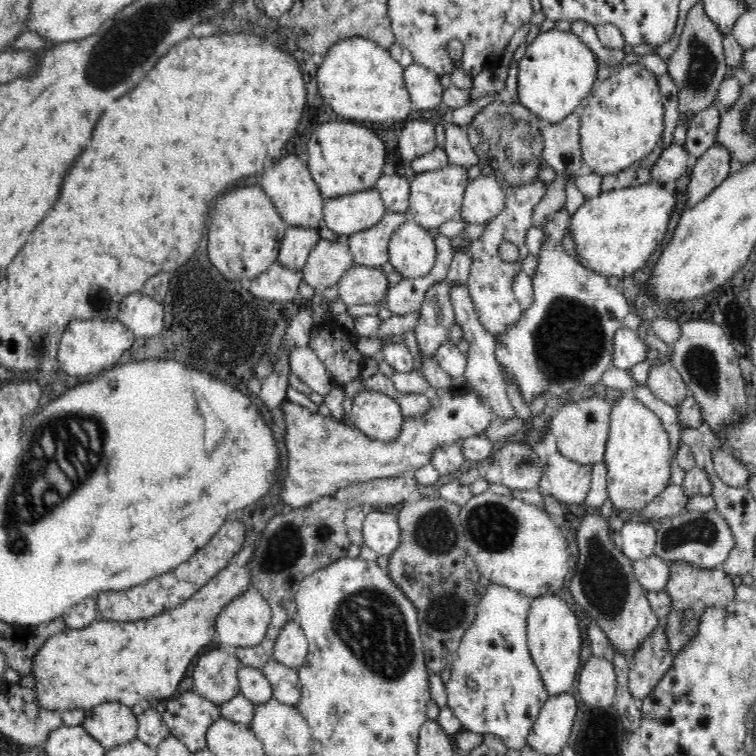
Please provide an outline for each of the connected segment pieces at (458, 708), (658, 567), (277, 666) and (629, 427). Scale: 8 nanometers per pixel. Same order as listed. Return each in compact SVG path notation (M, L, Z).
M492 583L477 606L472 624L465 630L449 668L450 680L445 684L448 694L447 707L462 724L462 730L500 736L509 749L519 751L527 746L526 739L530 728L533 728L540 708L549 698L527 648L527 616L531 603L531 597Z
M656 555L633 561L635 579L646 591L660 592L665 590L669 579L670 566Z
M272 657L260 671L270 683L275 700L288 706L296 706L302 690L297 670Z
M623 394L610 409L604 460L607 468L607 493L613 506L621 510L641 510L670 483L672 452L668 433L660 418L636 397Z

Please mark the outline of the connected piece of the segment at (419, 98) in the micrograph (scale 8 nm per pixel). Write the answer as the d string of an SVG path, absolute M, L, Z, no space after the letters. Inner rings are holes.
M411 64L405 67L405 83L413 107L418 110L430 110L442 102L444 87L440 84L440 76L429 67Z

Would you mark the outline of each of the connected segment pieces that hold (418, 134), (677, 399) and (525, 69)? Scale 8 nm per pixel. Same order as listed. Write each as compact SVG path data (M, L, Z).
M424 119L408 122L398 139L398 150L404 162L424 156L436 146L435 124Z
M669 354L660 365L650 366L645 384L656 395L656 398L673 407L679 407L688 394L682 377L669 361Z
M553 28L538 33L517 63L517 94L520 104L547 122L562 122L592 94L597 64L596 55L572 31Z

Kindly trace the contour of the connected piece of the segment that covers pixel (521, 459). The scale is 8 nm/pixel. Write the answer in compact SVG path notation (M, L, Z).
M518 437L507 440L494 452L492 465L483 477L489 484L502 484L509 489L528 490L538 486L544 464L532 445Z

